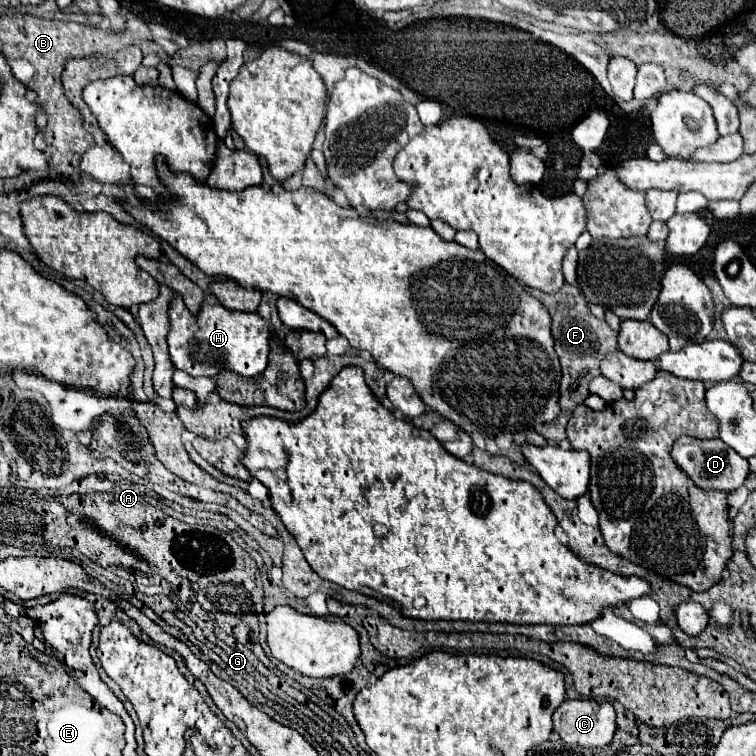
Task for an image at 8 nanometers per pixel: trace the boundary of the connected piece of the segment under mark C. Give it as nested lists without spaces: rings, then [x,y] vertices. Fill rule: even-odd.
[[[587,698],[565,700],[553,714],[553,732],[571,746],[607,746],[613,740],[615,728],[615,710],[609,702],[595,702]]]

